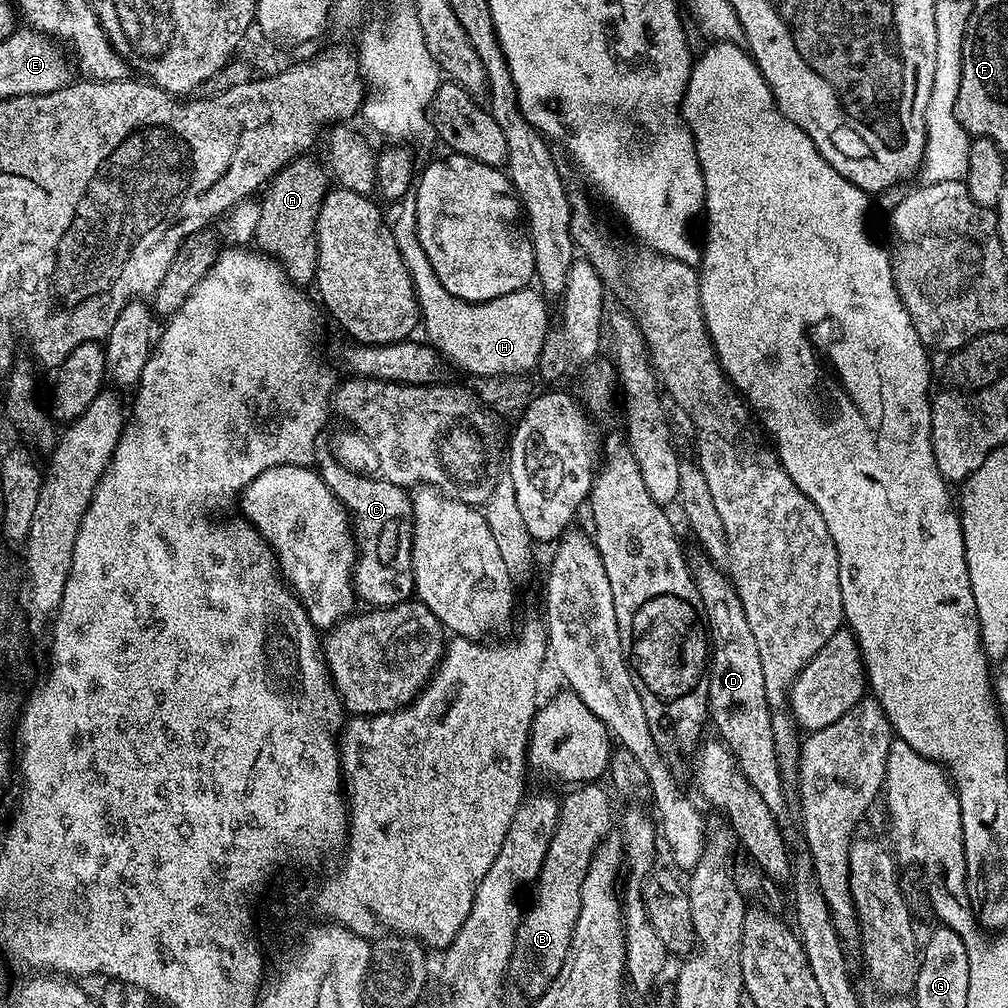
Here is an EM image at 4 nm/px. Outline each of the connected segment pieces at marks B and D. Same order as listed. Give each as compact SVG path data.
M588 782L573 787L569 791L572 793L563 797L560 821L534 884L536 905L521 915L516 931L516 948L512 952L512 961L508 963L507 975L516 979L512 984L512 996L516 1000L537 1000L568 957L572 931L578 922L583 880L597 850L612 832L612 800L608 797L609 789L602 785L600 782Z
M704 562L699 569L695 569L696 585L698 586L698 594L702 594L702 606L706 610L706 618L708 619L708 630L710 633L710 659L708 662L708 714L711 723L716 723L719 739L723 740L731 750L732 755L736 757L736 764L740 767L740 772L750 782L750 786L754 786L754 790L758 790L758 794L762 794L762 802L766 802L766 806L770 806L770 814L774 814L774 818L780 825L787 825L788 820L788 796L784 793L786 782L780 774L780 763L776 758L776 747L774 746L774 732L772 730L772 714L773 709L768 706L766 698L766 682L762 678L762 661L758 658L758 646L754 642L754 633L750 631L750 622L746 622L746 610L742 610L742 598L738 598L736 593L736 585L732 583L727 575L724 576L719 567L711 562Z

